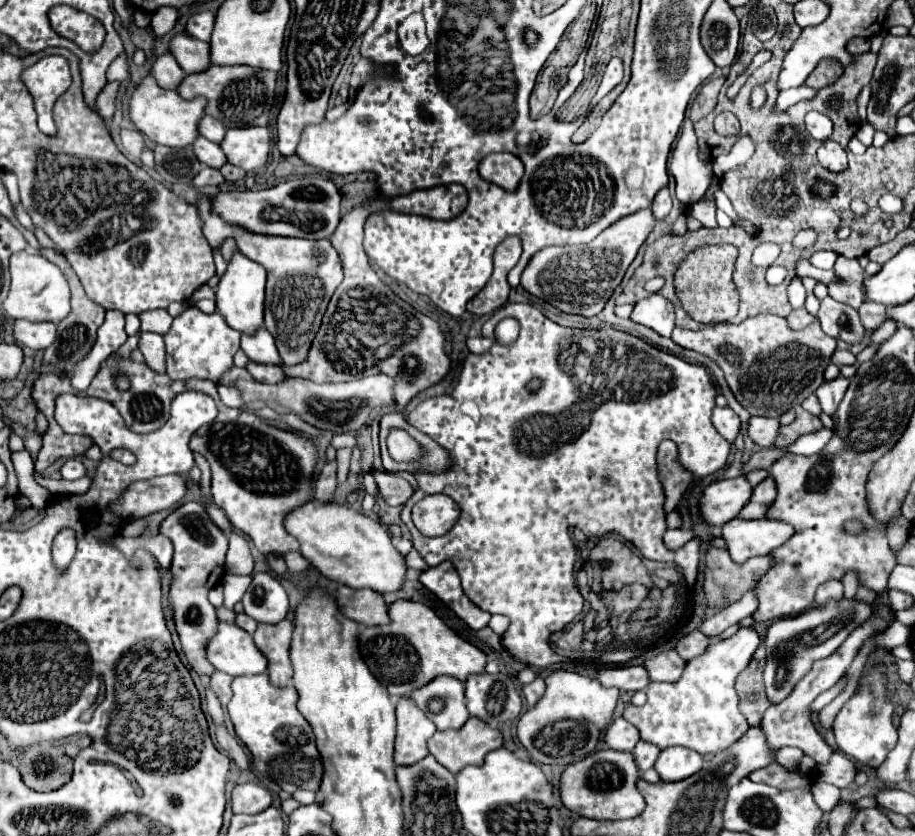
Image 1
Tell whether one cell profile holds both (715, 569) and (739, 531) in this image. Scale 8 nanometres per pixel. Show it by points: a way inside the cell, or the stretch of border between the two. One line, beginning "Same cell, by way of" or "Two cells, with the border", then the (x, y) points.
Two cells, with the border (723, 546), (729, 551), (729, 554), (732, 556), (732, 559), (739, 564), (745, 563), (748, 559), (757, 556), (769, 556)

